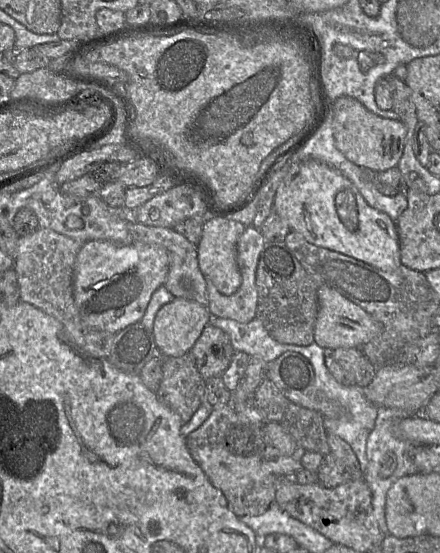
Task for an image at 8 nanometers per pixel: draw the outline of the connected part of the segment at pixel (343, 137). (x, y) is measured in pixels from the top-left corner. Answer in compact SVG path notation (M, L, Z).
M342 96L333 102L333 134L338 150L363 169L382 172L398 166L406 143L407 128L401 120L382 118L357 99Z

